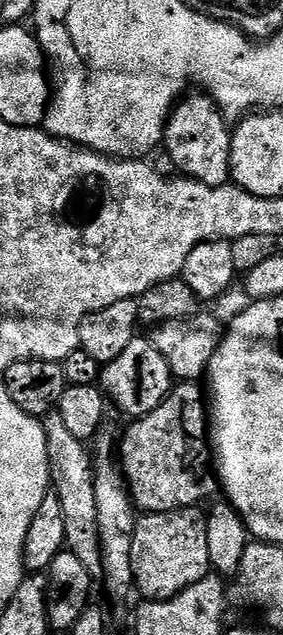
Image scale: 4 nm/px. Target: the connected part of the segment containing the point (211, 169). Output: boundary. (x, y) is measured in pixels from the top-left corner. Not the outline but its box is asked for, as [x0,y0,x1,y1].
[163,93,232,187]

